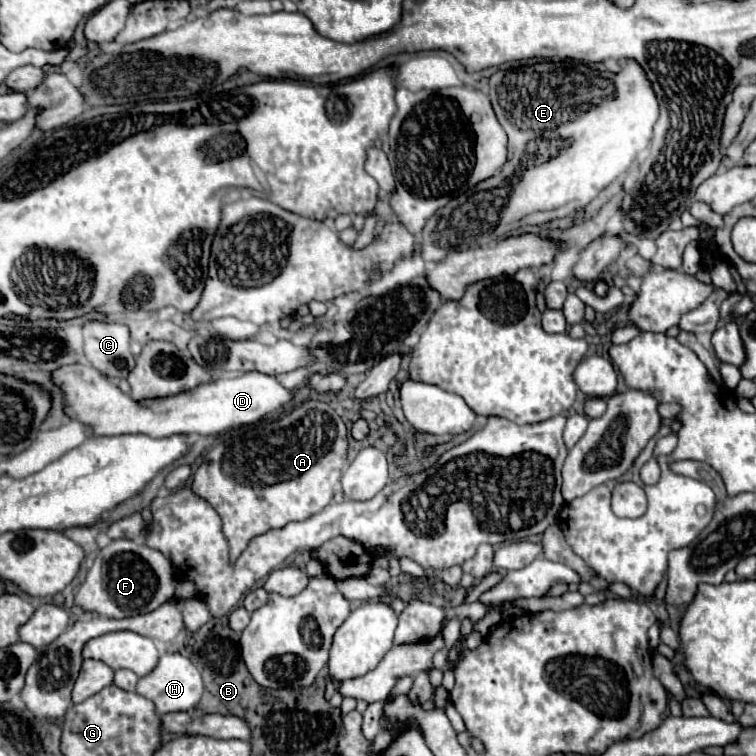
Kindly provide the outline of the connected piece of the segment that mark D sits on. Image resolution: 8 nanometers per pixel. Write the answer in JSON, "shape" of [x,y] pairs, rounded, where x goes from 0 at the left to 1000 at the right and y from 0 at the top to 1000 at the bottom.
{"shape":[[[91,481],[67,492],[73,511],[83,516],[83,542],[91,553],[112,561],[128,577],[155,574],[192,574],[200,579],[221,579],[231,574],[263,574],[279,577],[300,566],[343,558],[356,545],[366,542],[385,529],[385,519],[377,516],[364,500],[343,492],[324,492],[311,500],[290,500],[284,505],[269,505],[247,519],[237,519],[218,526],[176,529],[160,519],[142,497],[131,495],[118,481]]]}

